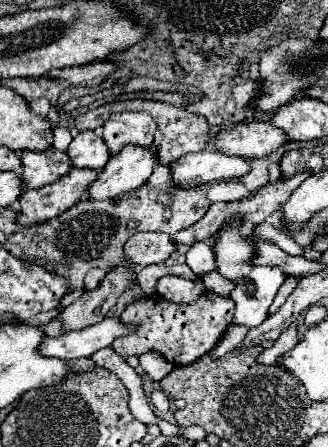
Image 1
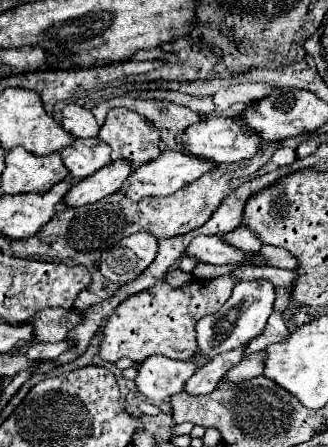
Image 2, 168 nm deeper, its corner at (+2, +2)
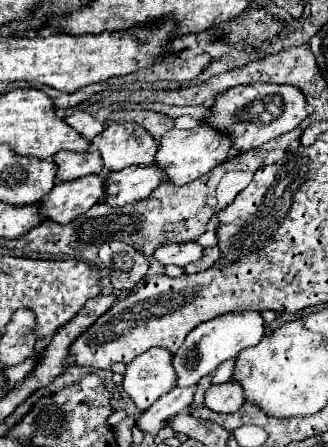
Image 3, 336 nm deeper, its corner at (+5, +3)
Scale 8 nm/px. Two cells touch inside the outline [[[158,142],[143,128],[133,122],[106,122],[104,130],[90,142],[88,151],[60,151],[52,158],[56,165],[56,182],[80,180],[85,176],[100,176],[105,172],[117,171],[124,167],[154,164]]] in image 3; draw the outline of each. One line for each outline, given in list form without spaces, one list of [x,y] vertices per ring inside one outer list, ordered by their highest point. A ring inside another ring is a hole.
[[[106,122],[104,130],[90,142],[88,152],[98,152],[102,158],[105,172],[117,171],[124,167],[154,164],[158,142],[143,128],[133,122]]]
[[[60,151],[52,158],[56,165],[56,182],[80,180],[85,176],[100,176],[105,173],[102,158],[98,152],[89,153]]]

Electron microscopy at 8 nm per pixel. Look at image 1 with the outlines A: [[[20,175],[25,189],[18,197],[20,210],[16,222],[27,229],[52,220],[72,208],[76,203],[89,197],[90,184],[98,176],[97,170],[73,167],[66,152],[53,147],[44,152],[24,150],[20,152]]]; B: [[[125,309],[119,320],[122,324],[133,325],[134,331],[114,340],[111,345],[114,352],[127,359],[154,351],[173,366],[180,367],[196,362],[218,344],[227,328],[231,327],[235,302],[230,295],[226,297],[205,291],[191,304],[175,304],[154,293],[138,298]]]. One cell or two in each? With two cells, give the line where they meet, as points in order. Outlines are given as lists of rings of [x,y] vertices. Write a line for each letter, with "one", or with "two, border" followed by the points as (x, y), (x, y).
A: two, border (73, 167), (47, 185), (39, 188), (25, 189)
B: one

